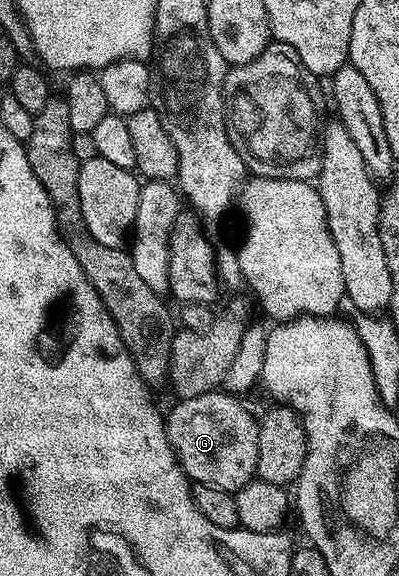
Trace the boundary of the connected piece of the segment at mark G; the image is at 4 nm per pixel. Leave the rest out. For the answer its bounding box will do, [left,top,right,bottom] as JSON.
[165,388,258,492]

